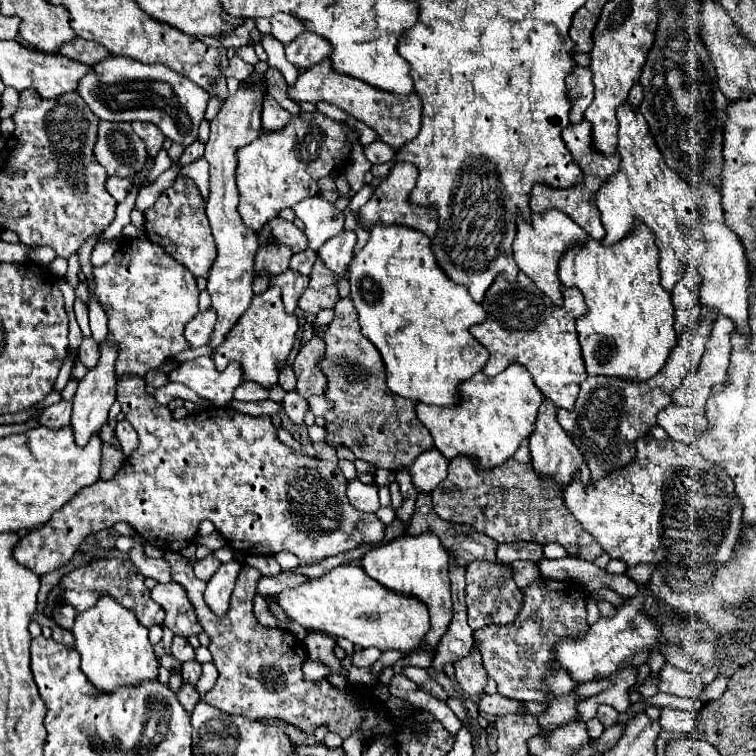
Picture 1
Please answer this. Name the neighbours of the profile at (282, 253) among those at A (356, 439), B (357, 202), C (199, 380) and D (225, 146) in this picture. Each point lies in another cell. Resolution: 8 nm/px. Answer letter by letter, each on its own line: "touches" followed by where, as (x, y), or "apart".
A: apart
B: apart
C: apart
D: touches (254, 261)

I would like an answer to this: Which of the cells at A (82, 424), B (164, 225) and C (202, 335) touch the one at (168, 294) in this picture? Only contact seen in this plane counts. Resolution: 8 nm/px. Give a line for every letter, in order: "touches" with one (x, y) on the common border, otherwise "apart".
A: touches (115, 358)
B: touches (171, 255)
C: touches (183, 330)

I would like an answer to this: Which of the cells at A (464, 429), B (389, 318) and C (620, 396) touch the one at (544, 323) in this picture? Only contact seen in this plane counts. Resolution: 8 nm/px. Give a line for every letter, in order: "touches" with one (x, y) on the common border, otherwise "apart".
A: touches (525, 369)
B: touches (477, 339)
C: touches (575, 398)

